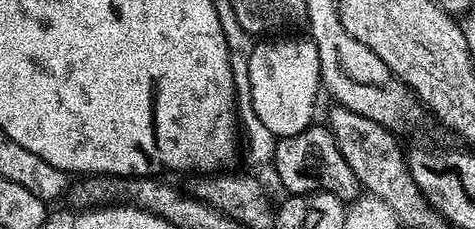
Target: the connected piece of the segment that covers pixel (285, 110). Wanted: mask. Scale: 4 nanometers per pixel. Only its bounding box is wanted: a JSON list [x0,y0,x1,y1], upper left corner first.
[250,38,322,135]

